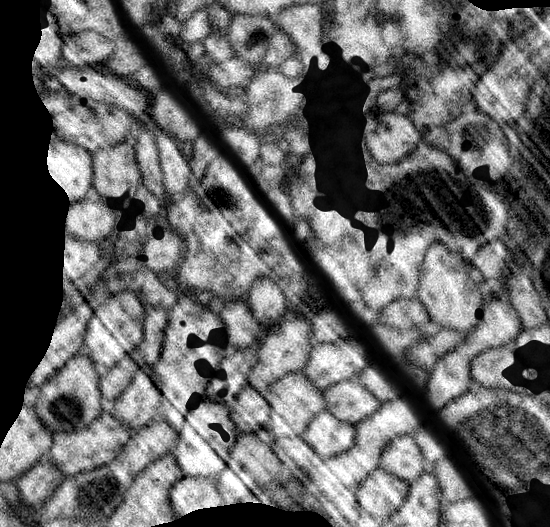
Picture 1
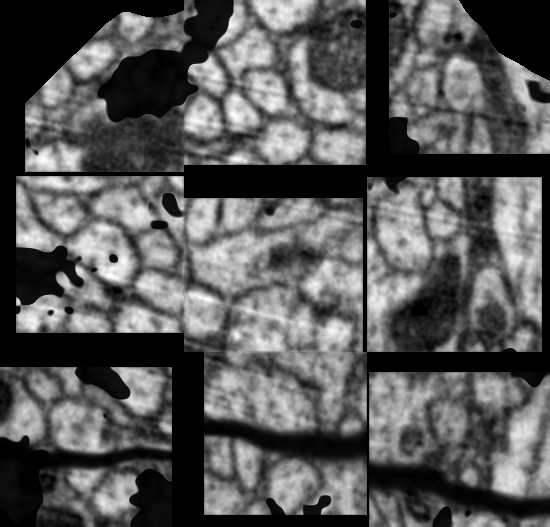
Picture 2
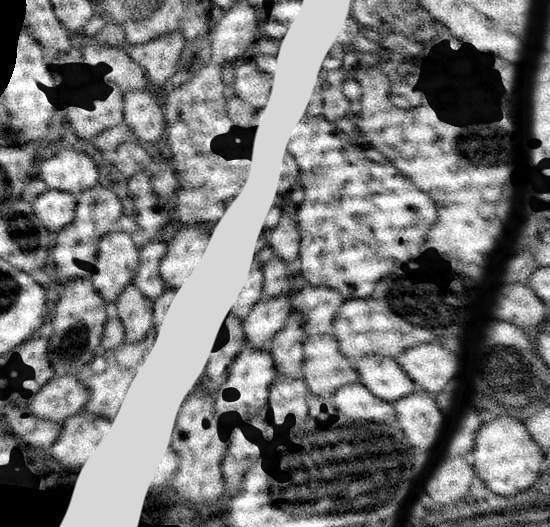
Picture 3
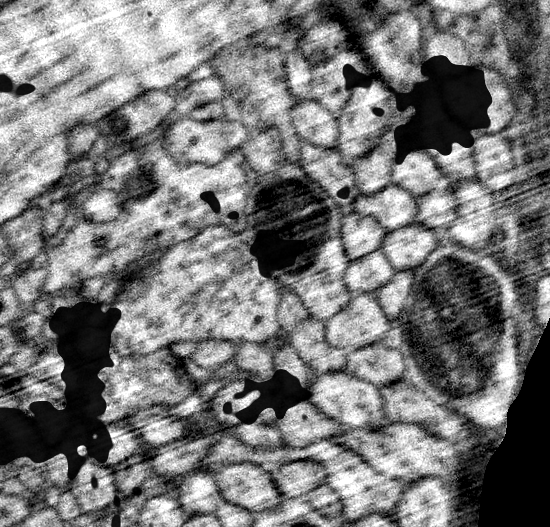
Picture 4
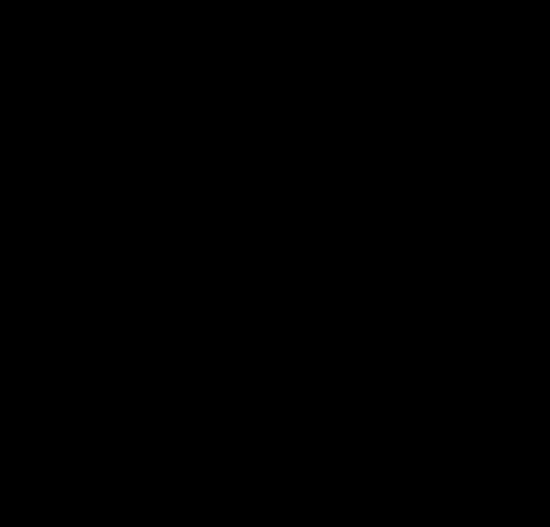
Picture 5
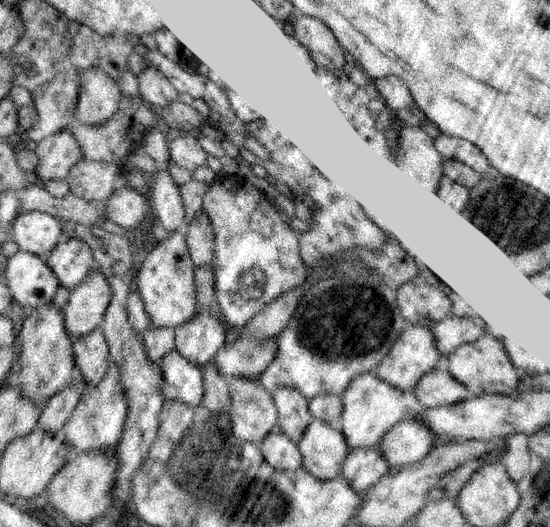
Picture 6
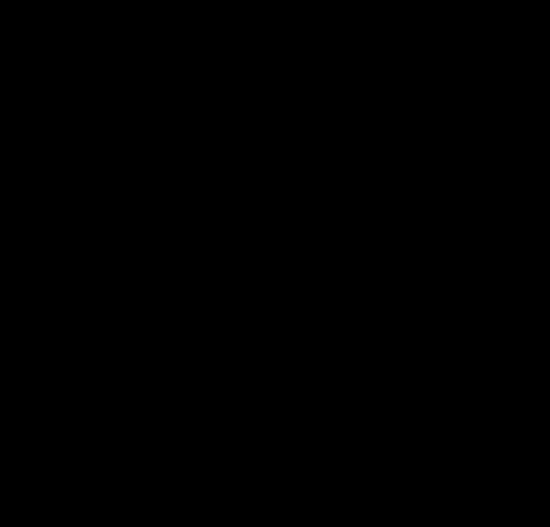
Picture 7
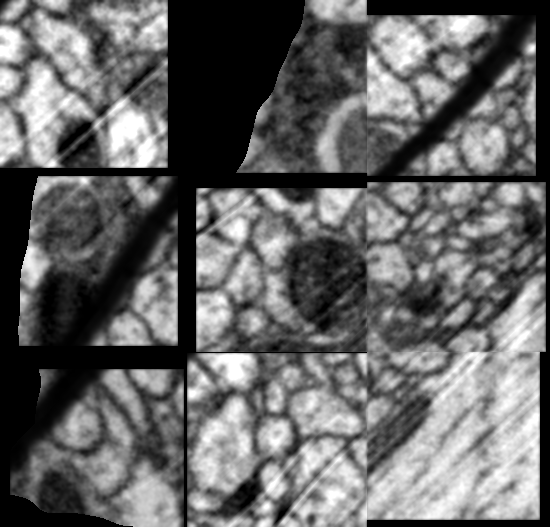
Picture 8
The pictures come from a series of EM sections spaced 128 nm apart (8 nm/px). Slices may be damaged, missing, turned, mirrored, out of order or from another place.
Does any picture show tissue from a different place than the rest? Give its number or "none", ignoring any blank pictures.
none

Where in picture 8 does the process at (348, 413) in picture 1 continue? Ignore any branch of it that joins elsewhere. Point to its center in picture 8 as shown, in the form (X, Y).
(7, 45)

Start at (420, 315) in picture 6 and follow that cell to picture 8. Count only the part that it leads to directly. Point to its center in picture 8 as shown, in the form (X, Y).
(273, 237)

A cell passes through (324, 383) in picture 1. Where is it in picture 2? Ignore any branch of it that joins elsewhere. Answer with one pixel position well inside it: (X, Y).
(235, 263)

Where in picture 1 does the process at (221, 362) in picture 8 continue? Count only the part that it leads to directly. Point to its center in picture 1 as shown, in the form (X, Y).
(92, 220)

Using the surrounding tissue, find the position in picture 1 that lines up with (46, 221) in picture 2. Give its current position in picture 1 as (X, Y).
(188, 492)

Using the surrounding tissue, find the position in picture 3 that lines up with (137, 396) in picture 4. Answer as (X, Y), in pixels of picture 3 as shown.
(205, 137)

